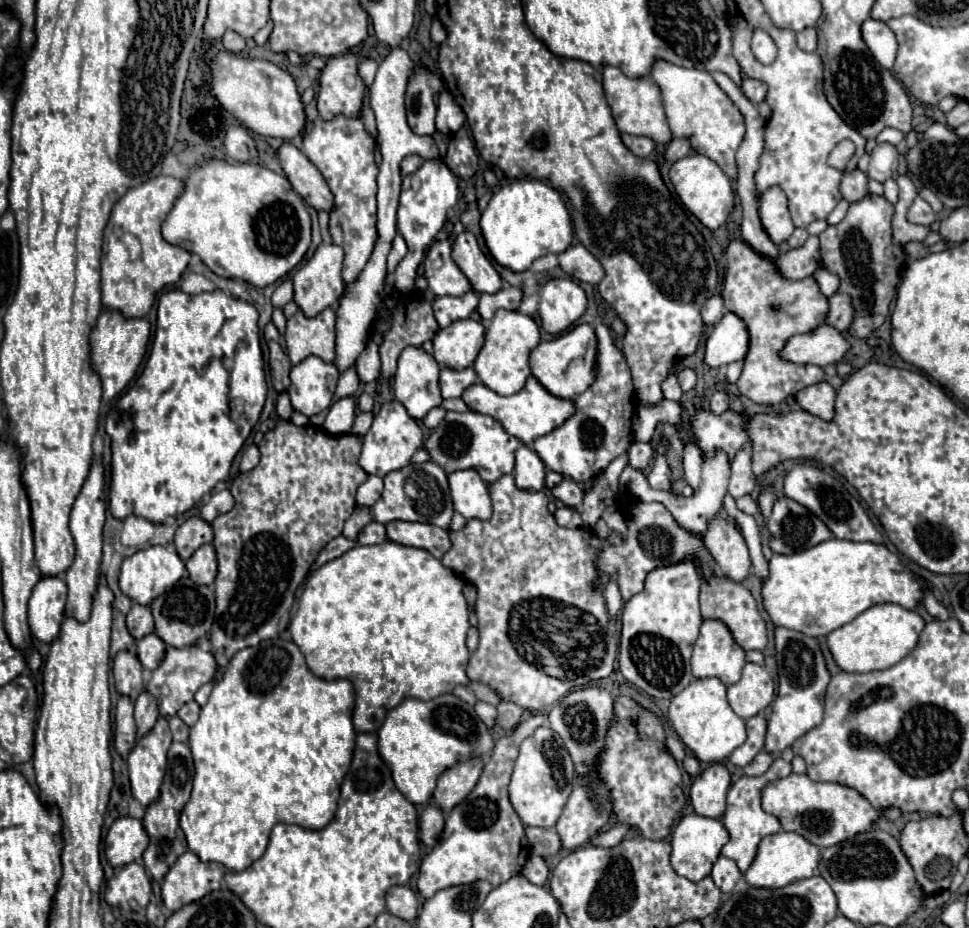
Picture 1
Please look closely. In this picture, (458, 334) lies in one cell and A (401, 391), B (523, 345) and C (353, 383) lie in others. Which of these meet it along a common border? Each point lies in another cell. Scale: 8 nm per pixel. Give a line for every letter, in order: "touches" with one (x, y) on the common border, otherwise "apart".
A: touches (435, 360)
B: touches (481, 346)
C: apart

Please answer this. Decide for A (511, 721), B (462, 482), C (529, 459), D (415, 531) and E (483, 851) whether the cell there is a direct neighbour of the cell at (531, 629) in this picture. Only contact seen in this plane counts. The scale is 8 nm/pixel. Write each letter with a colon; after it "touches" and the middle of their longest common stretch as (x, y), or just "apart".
A: touches (514, 703)
B: touches (492, 508)
C: touches (524, 489)
D: touches (451, 544)
E: touches (537, 712)

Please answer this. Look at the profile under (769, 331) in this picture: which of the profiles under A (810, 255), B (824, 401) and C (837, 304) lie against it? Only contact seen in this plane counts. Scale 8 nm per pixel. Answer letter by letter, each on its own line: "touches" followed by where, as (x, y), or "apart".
A: touches (787, 276)
B: touches (805, 387)
C: touches (828, 309)

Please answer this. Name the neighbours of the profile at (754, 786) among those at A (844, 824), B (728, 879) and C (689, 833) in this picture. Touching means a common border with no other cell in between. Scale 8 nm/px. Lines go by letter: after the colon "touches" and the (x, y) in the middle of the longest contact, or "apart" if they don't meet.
A: touches (761, 804)
B: touches (733, 861)
C: touches (728, 834)

